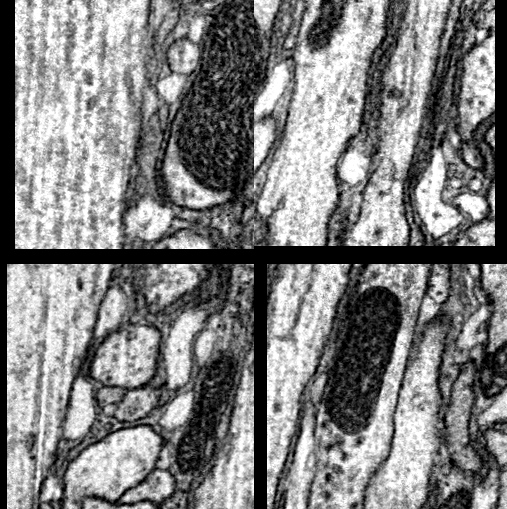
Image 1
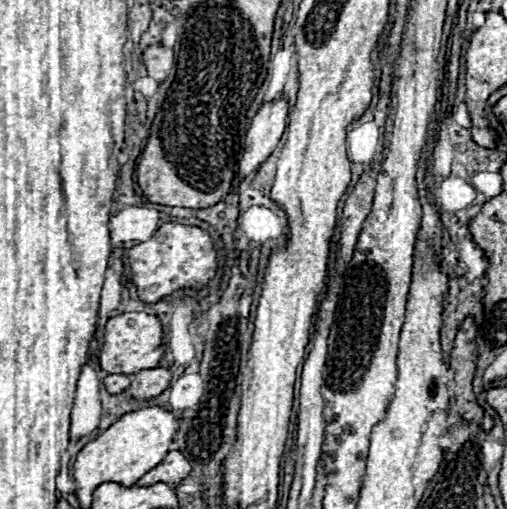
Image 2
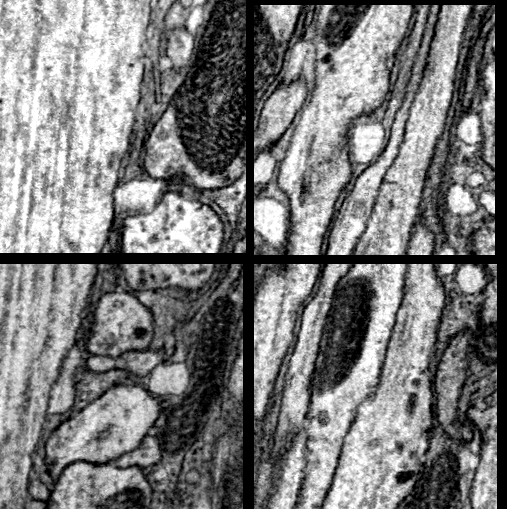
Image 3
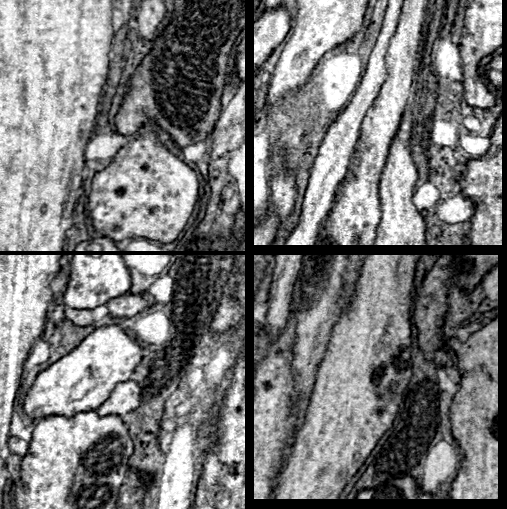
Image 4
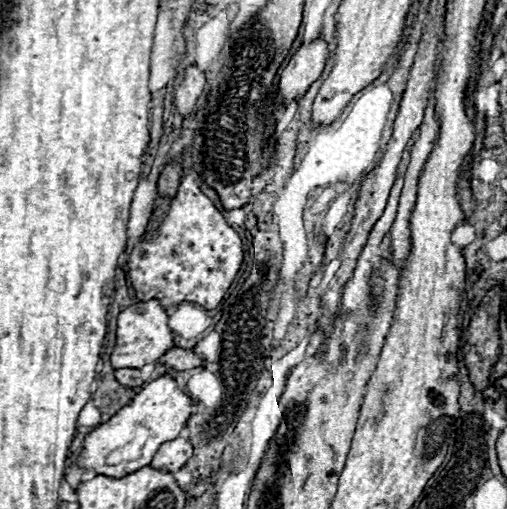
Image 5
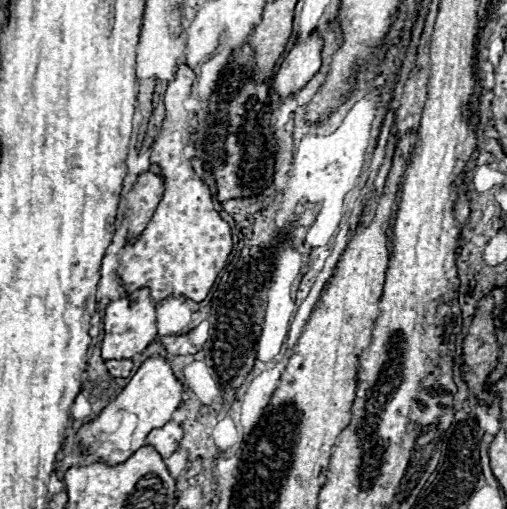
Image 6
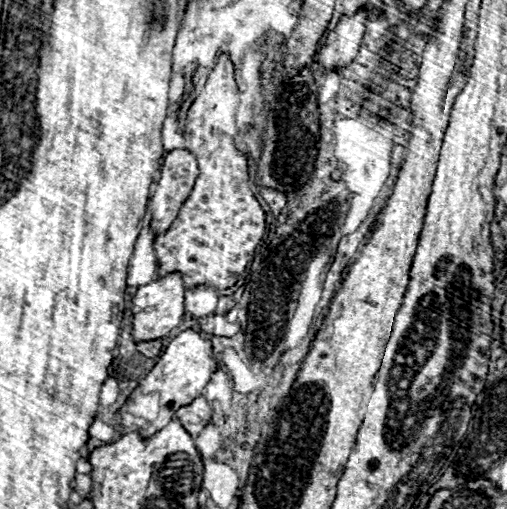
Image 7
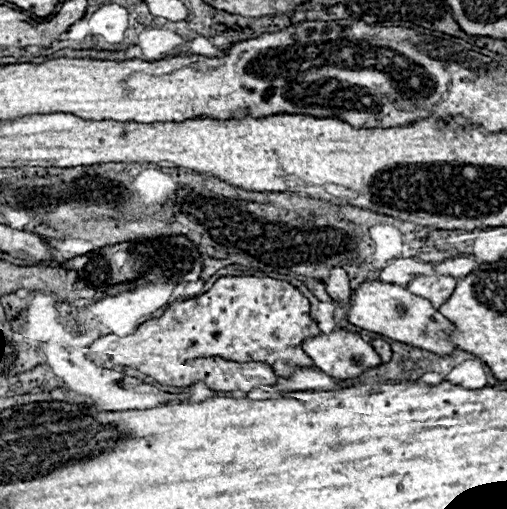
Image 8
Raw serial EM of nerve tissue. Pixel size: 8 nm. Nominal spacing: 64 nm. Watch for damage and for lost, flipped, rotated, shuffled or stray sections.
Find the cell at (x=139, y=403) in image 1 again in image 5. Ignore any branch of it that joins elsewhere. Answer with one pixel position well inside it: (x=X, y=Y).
(x=179, y=359)

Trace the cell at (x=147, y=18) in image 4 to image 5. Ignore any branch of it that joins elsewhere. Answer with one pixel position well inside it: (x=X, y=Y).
(x=192, y=88)

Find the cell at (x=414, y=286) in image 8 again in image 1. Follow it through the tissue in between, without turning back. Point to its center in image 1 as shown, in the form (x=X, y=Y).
(x=160, y=485)

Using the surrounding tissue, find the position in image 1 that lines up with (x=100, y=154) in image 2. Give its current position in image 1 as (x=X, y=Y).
(x=122, y=151)

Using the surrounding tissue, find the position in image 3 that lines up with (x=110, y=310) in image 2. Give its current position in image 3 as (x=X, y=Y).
(x=98, y=290)

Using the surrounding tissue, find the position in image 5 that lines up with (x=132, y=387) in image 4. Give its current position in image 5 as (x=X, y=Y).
(x=177, y=445)

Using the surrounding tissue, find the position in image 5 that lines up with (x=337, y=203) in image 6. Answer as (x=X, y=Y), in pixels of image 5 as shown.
(x=349, y=193)

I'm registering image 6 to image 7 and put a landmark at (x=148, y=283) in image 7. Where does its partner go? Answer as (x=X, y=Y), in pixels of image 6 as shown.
(x=119, y=303)

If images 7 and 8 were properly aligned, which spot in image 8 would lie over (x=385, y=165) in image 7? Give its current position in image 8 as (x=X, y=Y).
(x=143, y=174)

